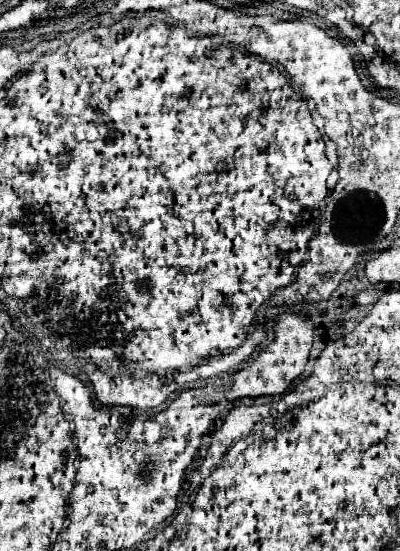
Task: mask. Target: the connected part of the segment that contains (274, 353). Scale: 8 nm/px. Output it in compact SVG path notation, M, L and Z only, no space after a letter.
M284 313L284 315L280 315L278 317L278 323L276 323L276 327L274 327L274 331L276 331L276 339L270 343L270 345L266 345L266 347L262 347L260 351L258 351L258 355L256 355L256 373L258 373L258 379L260 379L260 383L264 381L264 375L262 373L266 373L266 395L260 396L257 398L250 398L247 401L247 404L250 400L250 405L260 405L266 404L269 402L273 402L279 400L280 398L274 398L280 396L280 393L284 393L286 389L288 389L288 385L298 377L298 375L302 375L304 373L304 369L306 369L306 363L308 363L308 351L310 351L310 347L312 347L312 323L304 317L304 315L294 315L294 313Z

